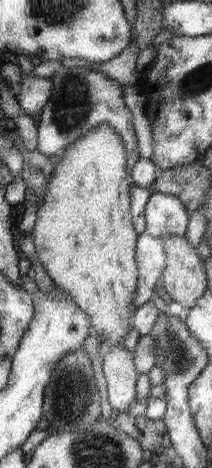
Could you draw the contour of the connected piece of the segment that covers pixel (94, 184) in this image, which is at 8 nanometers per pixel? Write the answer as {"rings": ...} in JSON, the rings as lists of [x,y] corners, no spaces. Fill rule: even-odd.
{"rings":[[[102,122],[96,127],[92,127],[86,135],[78,137],[71,145],[65,148],[66,153],[62,157],[62,161],[58,163],[54,172],[50,177],[47,177],[47,186],[45,187],[44,197],[40,203],[38,203],[36,226],[32,230],[31,234],[34,238],[36,255],[38,261],[44,266],[46,273],[52,279],[56,288],[64,290],[77,302],[77,306],[82,311],[86,311],[88,317],[90,317],[90,326],[92,331],[97,334],[97,337],[106,337],[106,340],[102,342],[103,346],[107,349],[112,348],[112,345],[124,344],[124,334],[128,330],[128,326],[132,328],[133,316],[128,316],[130,312],[134,312],[133,299],[134,294],[137,291],[138,284],[138,272],[140,268],[136,268],[137,260],[134,260],[134,248],[136,245],[136,232],[134,232],[133,216],[130,216],[130,197],[132,194],[128,194],[128,188],[130,188],[130,182],[126,184],[126,147],[124,147],[124,141],[122,137],[116,133],[114,127],[110,127],[110,124]]]}

